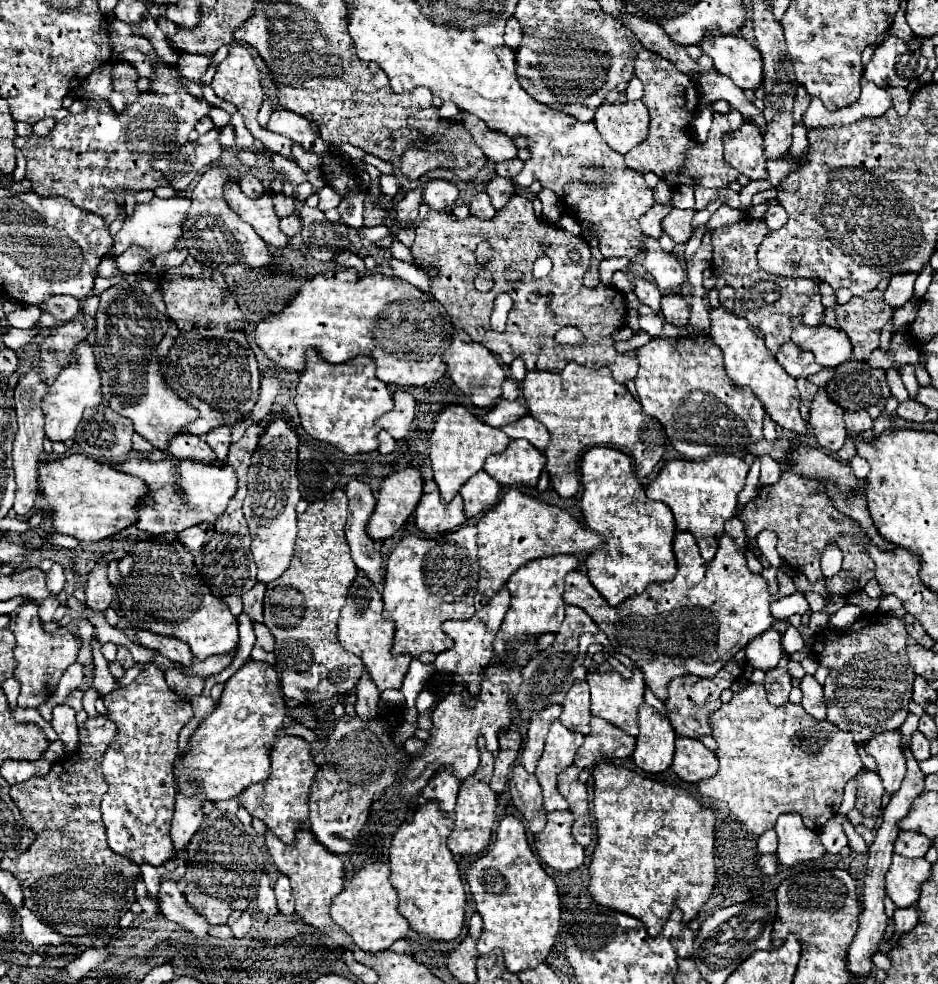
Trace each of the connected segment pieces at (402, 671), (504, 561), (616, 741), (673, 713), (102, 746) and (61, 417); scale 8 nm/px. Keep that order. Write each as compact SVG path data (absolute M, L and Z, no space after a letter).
M359 572L353 586L349 588L349 596L347 596L347 604L343 606L341 618L339 618L339 642L343 644L343 648L355 656L359 656L369 672L369 678L375 682L377 690L383 692L387 688L401 688L401 682L409 670L411 658L409 654L403 656L393 656L391 648L393 648L393 620L391 618L383 618L383 600L381 594L377 592L375 584L363 574Z
M509 490L497 506L493 506L489 512L485 512L479 522L479 588L477 588L477 600L475 606L481 608L487 604L489 598L493 598L509 580L509 576L521 568L523 564L555 556L555 554L579 554L579 552L591 552L595 550L603 538L589 528L581 526L571 514L567 514L561 508L549 506L533 496L523 494L521 490Z
M591 718L591 734L585 736L583 746L577 750L575 766L581 770L581 780L585 782L603 758L627 758L633 754L635 738L609 724L603 718Z
M741 650L741 652L737 652L737 656L735 656L731 662L727 662L727 666L725 666L721 672L717 672L717 676L713 676L713 678L695 678L695 676L679 676L679 678L675 678L675 680L671 682L671 686L669 686L669 700L665 702L667 712L669 712L667 716L669 716L675 732L677 732L679 736L687 736L687 738L709 736L709 734L711 734L709 716L711 716L717 708L721 708L721 700L719 700L721 692L723 692L725 688L729 688L729 686L741 676L743 668L745 668L745 652Z
M95 716L85 722L85 730L87 734L79 734L81 746L75 756L69 754L69 758L55 762L45 778L31 778L11 786L11 798L19 808L23 808L23 818L27 826L35 830L37 838L33 846L17 860L1 860L1 868L19 880L25 894L23 904L33 910L39 920L67 936L83 936L83 930L87 928L117 928L121 916L137 898L133 884L139 876L139 866L133 864L133 860L117 856L109 848L99 810L99 802L107 792L101 760L109 744L115 740L115 724L103 716Z
M81 342L75 348L75 362L71 362L67 368L63 368L63 372L59 374L55 384L47 388L47 396L43 396L43 400L41 400L41 410L45 416L45 436L51 442L65 442L65 440L73 438L75 428L81 422L83 410L87 406L99 406L101 402L103 402L101 378L99 378L97 366L95 366L95 354L93 354L89 342Z

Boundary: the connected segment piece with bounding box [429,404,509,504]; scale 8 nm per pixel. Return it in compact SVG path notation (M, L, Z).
M451 404L447 406L441 416L435 422L435 428L431 432L429 440L429 456L431 456L431 468L433 468L433 480L439 486L441 502L449 504L453 496L459 492L459 488L483 468L483 462L491 454L499 454L509 446L509 438L505 432L491 428L483 424L479 418L475 418L467 408Z

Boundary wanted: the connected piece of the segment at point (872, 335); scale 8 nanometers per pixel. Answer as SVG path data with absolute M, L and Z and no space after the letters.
M873 290L863 296L853 296L847 304L835 306L837 324L847 332L853 344L855 360L869 360L869 354L879 346L879 332L893 316L893 308L885 304L883 292Z

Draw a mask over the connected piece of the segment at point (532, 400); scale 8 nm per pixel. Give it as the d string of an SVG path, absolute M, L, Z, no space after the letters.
M569 362L563 372L527 372L523 380L523 396L529 414L539 420L551 434L543 454L547 458L545 470L553 490L561 498L569 498L579 488L579 460L581 454L593 446L611 446L633 458L635 472L647 476L665 452L665 430L661 424L645 416L639 400L621 384L617 384L609 368L589 370Z

